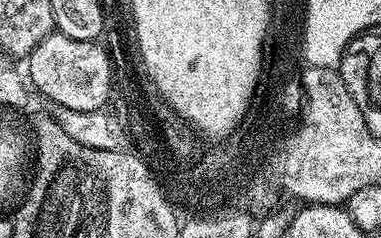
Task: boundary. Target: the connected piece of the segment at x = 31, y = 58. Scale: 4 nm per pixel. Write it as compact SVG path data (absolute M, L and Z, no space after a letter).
M58 32L49 35L25 59L26 77L30 85L34 89L36 86L49 103L56 106L64 106L76 112L102 111L112 101L113 83L111 58L99 45L98 41L73 40Z

